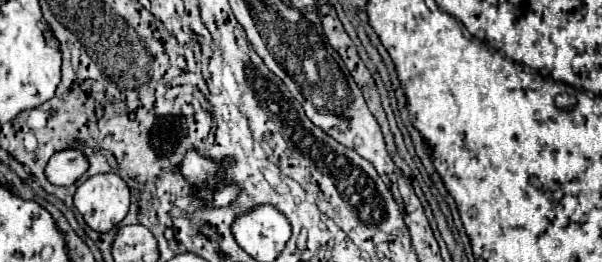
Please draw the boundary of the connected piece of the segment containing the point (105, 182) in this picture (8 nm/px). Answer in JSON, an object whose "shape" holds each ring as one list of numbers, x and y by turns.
{"shape":[[116,172,96,174,78,186,74,206,92,230,104,234,126,218,130,188]]}

